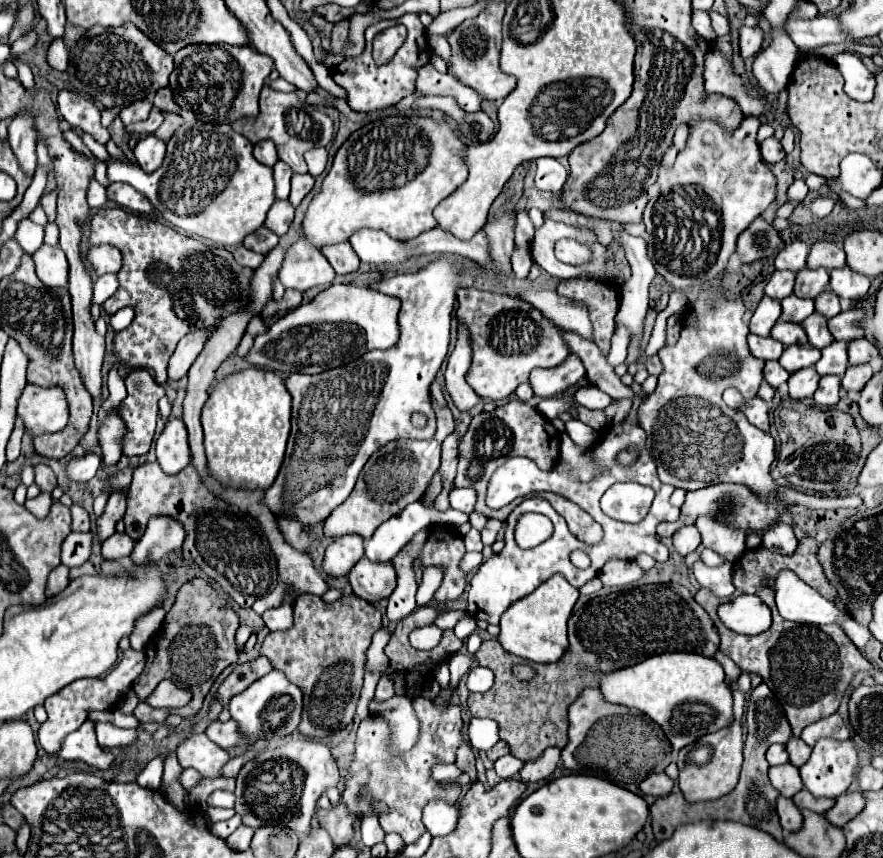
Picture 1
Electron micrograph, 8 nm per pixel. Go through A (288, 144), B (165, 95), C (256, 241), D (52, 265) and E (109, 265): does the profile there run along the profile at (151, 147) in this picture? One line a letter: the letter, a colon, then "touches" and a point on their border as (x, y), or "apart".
A: apart
B: apart
C: apart
D: apart
E: apart

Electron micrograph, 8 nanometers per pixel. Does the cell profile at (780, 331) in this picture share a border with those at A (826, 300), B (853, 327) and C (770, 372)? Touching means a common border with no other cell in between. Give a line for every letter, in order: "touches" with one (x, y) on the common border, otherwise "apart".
A: apart
B: apart
C: apart

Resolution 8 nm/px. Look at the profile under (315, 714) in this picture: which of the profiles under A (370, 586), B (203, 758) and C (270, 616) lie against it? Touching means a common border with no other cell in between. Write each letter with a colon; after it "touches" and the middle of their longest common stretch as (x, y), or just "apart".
A: touches (363, 599)
B: apart
C: touches (291, 619)

